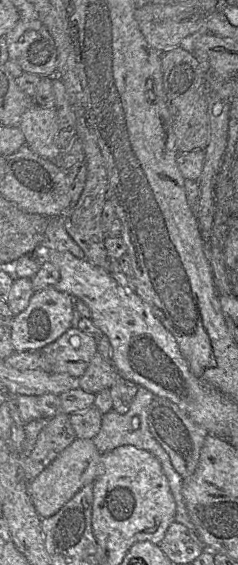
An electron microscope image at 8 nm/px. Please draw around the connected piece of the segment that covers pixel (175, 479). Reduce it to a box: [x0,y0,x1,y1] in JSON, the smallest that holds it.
[93,387,196,531]

